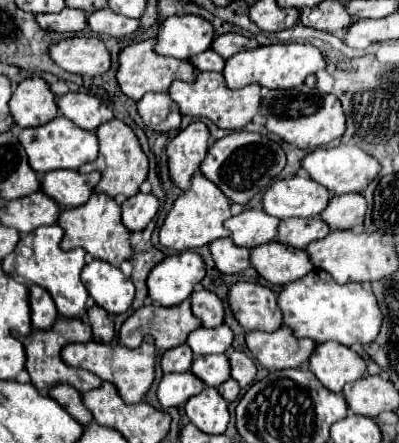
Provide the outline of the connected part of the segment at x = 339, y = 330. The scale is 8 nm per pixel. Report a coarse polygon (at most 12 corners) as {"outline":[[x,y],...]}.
{"outline":[[325,270],[279,298],[297,338],[351,346],[377,338],[383,314],[363,284]]}

